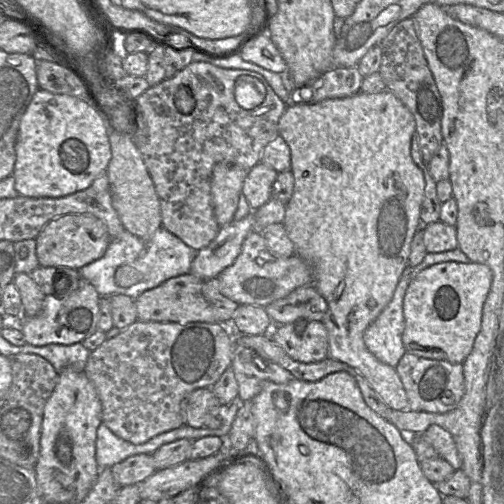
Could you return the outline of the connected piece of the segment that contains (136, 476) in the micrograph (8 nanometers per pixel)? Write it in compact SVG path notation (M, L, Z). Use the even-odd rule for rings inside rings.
M137 454L111 467L115 481L120 487L137 485L156 472L151 454Z

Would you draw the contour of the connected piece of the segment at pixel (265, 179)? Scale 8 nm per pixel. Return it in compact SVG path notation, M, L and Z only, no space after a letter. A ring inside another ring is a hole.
M263 164L255 165L244 179L241 193L245 196L252 211L267 203L272 197L272 186L278 173Z

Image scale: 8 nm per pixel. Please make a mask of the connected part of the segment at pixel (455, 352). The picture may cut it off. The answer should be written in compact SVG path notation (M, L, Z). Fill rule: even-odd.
M448 261L434 264L421 271L409 283L403 300L405 328L402 342L406 352L428 359L463 363L481 329L483 306L491 284L492 271L481 263Z

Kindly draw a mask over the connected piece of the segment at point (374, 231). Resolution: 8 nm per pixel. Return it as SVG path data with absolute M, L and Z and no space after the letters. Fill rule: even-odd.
M388 89L375 94L366 94L359 91L344 98L332 98L317 103L288 106L280 117L278 131L290 148L291 171L294 177L293 194L286 204L283 225L289 239L294 244L295 255L309 264L313 274L313 285L327 303L327 311L322 322L328 334L328 357L356 369L392 410L409 409L407 395L396 368L379 361L367 349L363 341L363 334L391 301L399 279L408 267L412 239L422 226L420 209L424 198L425 178L422 170L411 157L411 139L413 134L416 133L414 117L409 109Z

